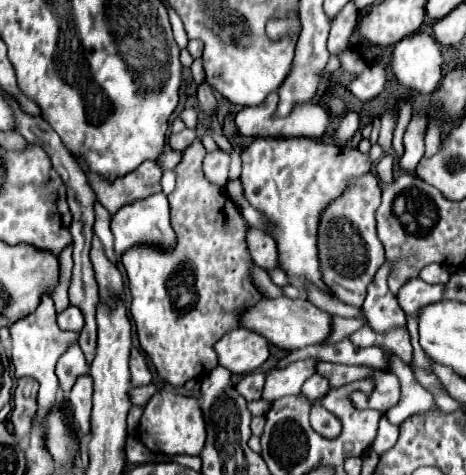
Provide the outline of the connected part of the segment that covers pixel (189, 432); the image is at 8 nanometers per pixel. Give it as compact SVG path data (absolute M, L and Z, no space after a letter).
M158 391L144 409L144 419L140 421L142 435L140 441L152 453L160 455L200 455L206 443L206 423L202 417L200 401L196 397L186 397L174 391Z

